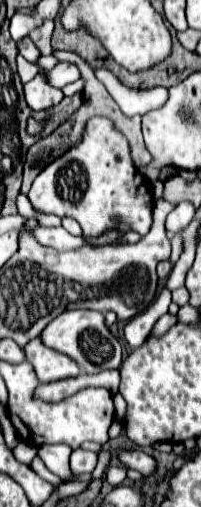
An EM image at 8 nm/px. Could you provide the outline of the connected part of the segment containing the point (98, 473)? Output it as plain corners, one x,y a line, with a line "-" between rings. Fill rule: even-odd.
103,450
98,455
98,463
92,472
92,479
100,479
109,466
109,459
113,457
112,450

